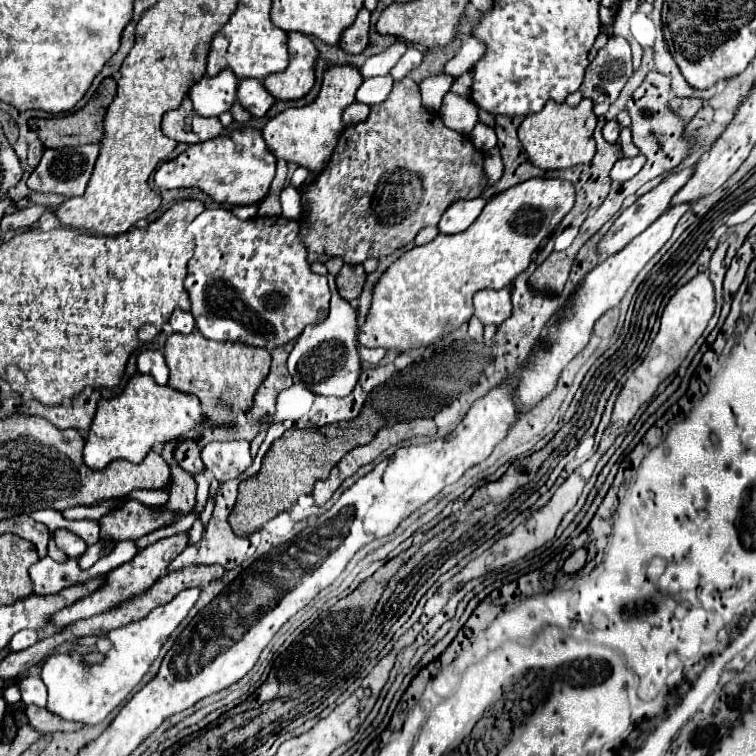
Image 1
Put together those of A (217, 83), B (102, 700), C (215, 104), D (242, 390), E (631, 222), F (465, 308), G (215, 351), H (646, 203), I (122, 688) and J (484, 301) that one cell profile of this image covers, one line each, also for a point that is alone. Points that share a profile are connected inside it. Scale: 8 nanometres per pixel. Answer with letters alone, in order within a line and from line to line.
A C
B I
D G
E H
F
J

